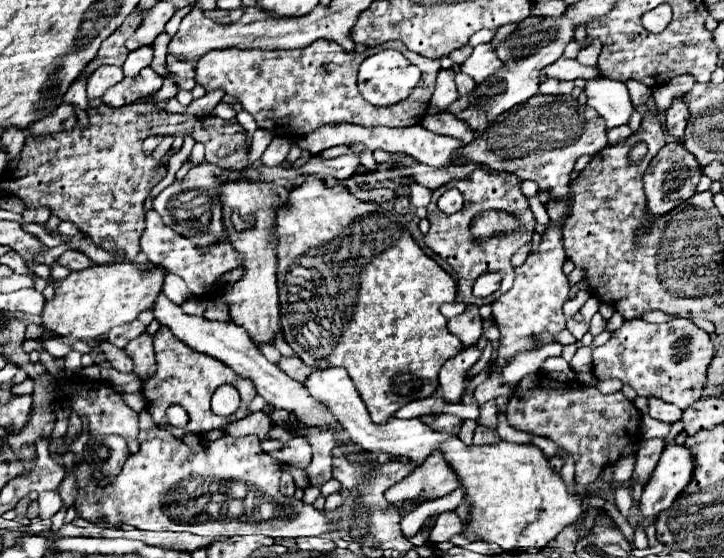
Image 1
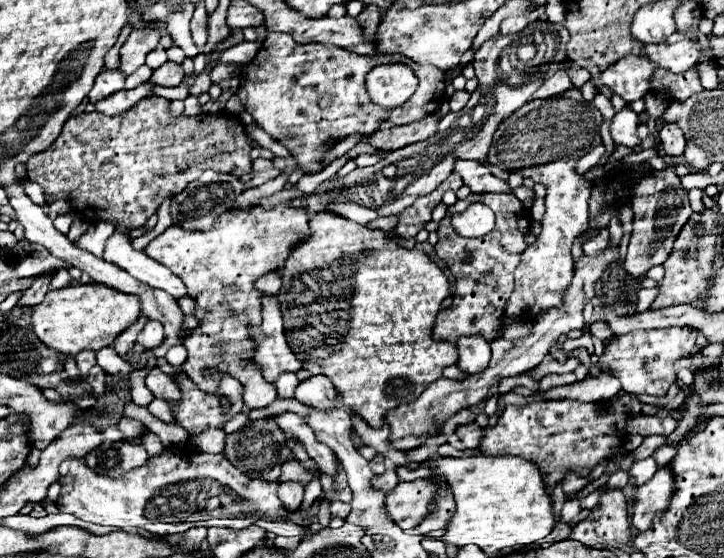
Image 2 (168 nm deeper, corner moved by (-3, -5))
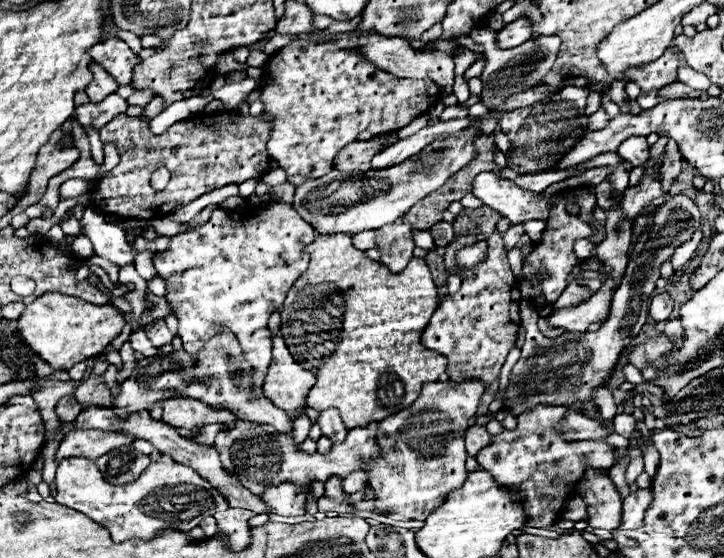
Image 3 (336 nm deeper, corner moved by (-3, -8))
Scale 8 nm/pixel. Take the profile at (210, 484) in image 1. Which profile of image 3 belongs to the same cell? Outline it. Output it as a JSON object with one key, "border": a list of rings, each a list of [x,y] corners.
{"border":[[[161,456],[157,462],[151,462],[137,480],[123,486],[111,486],[101,476],[93,460],[65,458],[57,466],[55,484],[55,500],[59,504],[73,508],[101,524],[117,542],[129,538],[151,540],[157,532],[167,528],[189,532],[203,520],[205,514],[215,514],[229,508],[227,498],[217,488],[203,480],[203,476],[199,476],[193,468],[175,462],[171,456]]]}

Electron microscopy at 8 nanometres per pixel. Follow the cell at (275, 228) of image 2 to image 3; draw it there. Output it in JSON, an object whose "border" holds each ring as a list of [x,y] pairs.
{"border":[[[271,202],[271,204],[259,206],[259,208],[257,208],[257,206],[243,206],[243,208],[233,210],[233,212],[215,208],[213,214],[211,214],[211,218],[209,218],[209,222],[205,222],[203,226],[197,226],[197,228],[191,228],[191,230],[187,230],[187,232],[183,232],[183,234],[171,236],[171,238],[169,238],[169,248],[163,250],[163,252],[157,252],[157,254],[153,256],[153,262],[155,262],[157,274],[167,280],[167,296],[165,296],[165,298],[169,300],[169,304],[171,304],[173,310],[175,310],[175,316],[179,318],[179,338],[183,340],[183,350],[185,350],[187,354],[191,354],[191,356],[197,356],[197,354],[201,352],[203,344],[207,344],[207,340],[211,340],[211,336],[215,336],[215,334],[221,332],[223,328],[231,330],[231,332],[235,334],[235,338],[239,340],[241,348],[243,348],[245,360],[247,360],[247,362],[251,364],[251,368],[253,368],[253,370],[251,370],[251,380],[253,380],[251,392],[255,392],[255,396],[261,396],[261,394],[263,394],[263,380],[265,380],[267,368],[269,368],[269,364],[271,364],[271,330],[267,328],[267,320],[269,320],[269,314],[271,314],[273,310],[279,310],[279,308],[283,306],[283,300],[285,300],[289,288],[291,288],[293,282],[307,270],[309,260],[307,260],[307,254],[303,252],[303,248],[305,248],[307,244],[311,244],[313,240],[315,240],[315,228],[311,228],[311,224],[307,224],[307,222],[295,212],[295,208],[293,208],[291,204],[283,204],[283,202]]]}

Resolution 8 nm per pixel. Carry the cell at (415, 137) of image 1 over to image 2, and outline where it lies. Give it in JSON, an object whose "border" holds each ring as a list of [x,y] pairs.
{"border":[[[455,161],[455,171],[463,177],[471,193],[511,193],[509,183],[497,179],[489,167],[477,161]]]}

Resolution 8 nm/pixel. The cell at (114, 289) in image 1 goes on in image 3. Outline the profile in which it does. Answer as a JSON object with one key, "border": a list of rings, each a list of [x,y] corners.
{"border":[[[49,292],[27,304],[19,322],[21,338],[55,370],[69,370],[75,362],[101,354],[125,326],[125,314],[113,304],[91,304],[81,298]]]}

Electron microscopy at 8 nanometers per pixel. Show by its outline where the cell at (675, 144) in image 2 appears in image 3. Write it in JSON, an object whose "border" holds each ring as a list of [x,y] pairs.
{"border":[[[669,140],[667,142],[667,148],[665,148],[665,154],[663,154],[663,168],[661,168],[661,184],[665,190],[671,188],[671,184],[675,182],[675,178],[679,176],[681,172],[681,154],[679,154],[679,146],[675,144],[675,140]]]}

